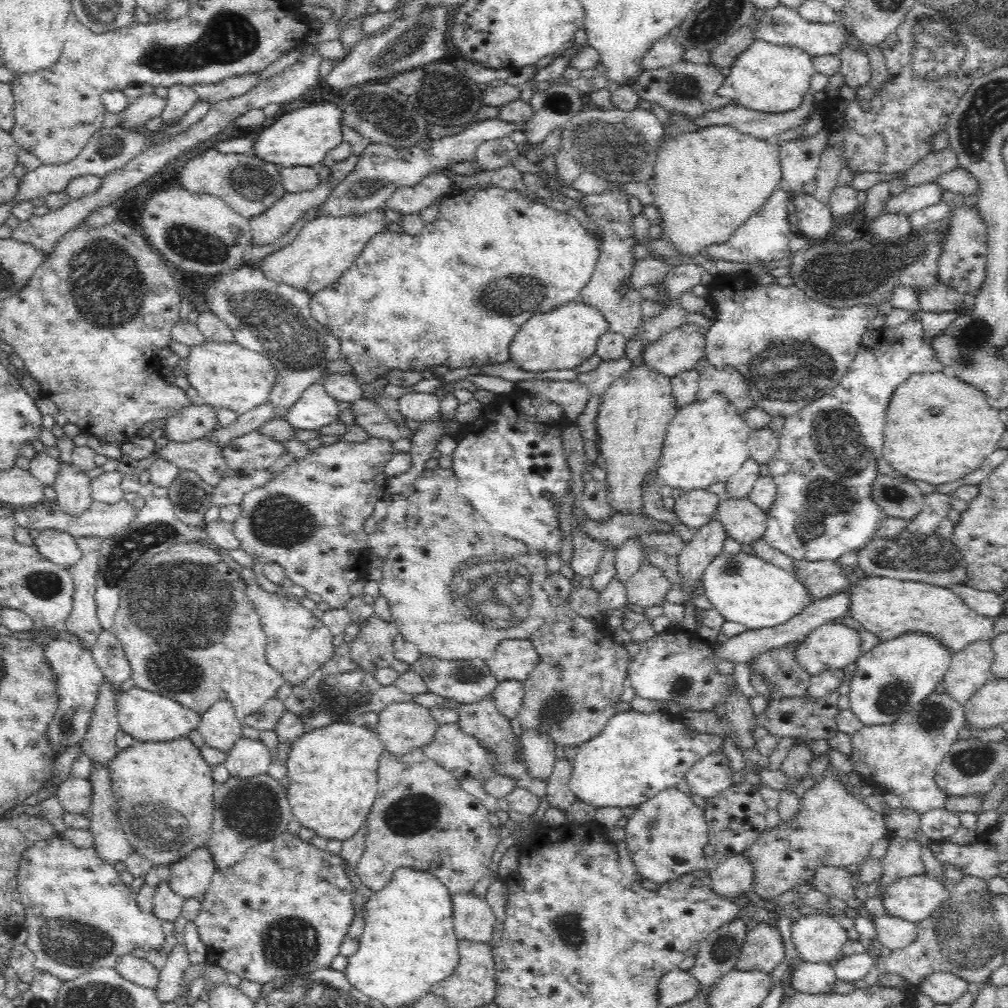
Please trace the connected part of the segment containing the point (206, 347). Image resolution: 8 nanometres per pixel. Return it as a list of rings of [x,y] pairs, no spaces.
[[[206,339],[200,346],[190,347],[186,377],[190,387],[198,391],[195,397],[198,401],[217,409],[230,409],[237,415],[247,414],[270,400],[271,391],[277,384],[276,367],[266,355],[248,350],[236,340]]]

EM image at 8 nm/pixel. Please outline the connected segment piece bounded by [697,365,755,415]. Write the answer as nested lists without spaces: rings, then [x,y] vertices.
[[[709,365],[699,371],[697,401],[707,400],[712,392],[722,392],[722,395],[740,415],[755,406],[746,377],[736,367],[730,365],[724,366],[722,369]]]

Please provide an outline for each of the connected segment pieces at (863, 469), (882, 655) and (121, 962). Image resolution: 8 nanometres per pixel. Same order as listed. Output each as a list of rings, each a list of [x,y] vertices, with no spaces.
[[[918,316],[916,319],[908,319],[906,322],[900,323],[895,328],[883,325],[879,328],[867,330],[862,337],[857,355],[854,357],[852,364],[850,364],[848,372],[842,377],[840,384],[825,397],[818,398],[815,402],[809,403],[801,412],[786,419],[783,429],[778,433],[778,439],[780,439],[778,451],[775,453],[774,459],[767,464],[769,475],[774,479],[777,486],[777,494],[772,506],[766,510],[767,530],[763,537],[766,544],[795,558],[795,560],[808,560],[810,562],[822,560],[835,561],[842,554],[857,553],[864,546],[868,546],[872,542],[872,539],[876,537],[876,532],[887,518],[886,511],[880,508],[876,504],[876,501],[872,499],[872,484],[874,484],[874,480],[876,480],[876,476],[879,474],[878,458],[882,456],[882,442],[884,442],[882,432],[884,432],[884,424],[886,424],[886,408],[890,404],[890,398],[892,398],[894,390],[904,384],[904,382],[907,382],[912,374],[918,374],[918,372],[943,372],[944,370],[943,364],[937,360],[934,349],[924,341],[922,321],[920,321]]]
[[[908,632],[882,641],[856,660],[856,670],[848,678],[849,708],[866,726],[897,725],[910,708],[935,692],[936,684],[952,665],[953,654],[931,634],[921,632]]]
[[[132,954],[118,957],[116,972],[122,978],[136,983],[138,986],[156,989],[159,983],[159,970],[146,959],[138,958]]]

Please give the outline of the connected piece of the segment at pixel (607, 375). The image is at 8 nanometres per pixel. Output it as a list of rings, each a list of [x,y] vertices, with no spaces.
[[[626,355],[618,360],[602,360],[596,369],[588,373],[576,371],[576,381],[588,387],[590,395],[604,395],[607,388],[632,367],[632,360]]]

